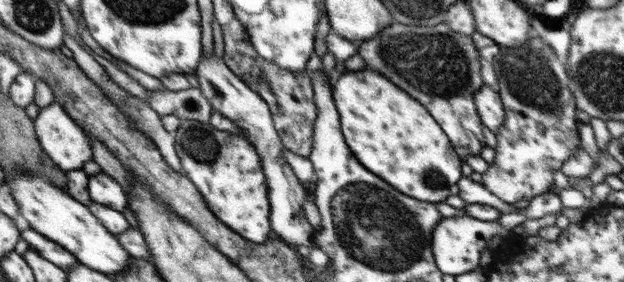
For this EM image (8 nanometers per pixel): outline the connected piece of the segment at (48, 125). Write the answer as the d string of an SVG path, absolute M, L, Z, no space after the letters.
M50 103L50 106L41 108L33 123L43 151L60 170L66 172L82 169L86 162L93 160L93 144L90 137L77 125L77 122L74 122L73 118L70 118L60 103Z

